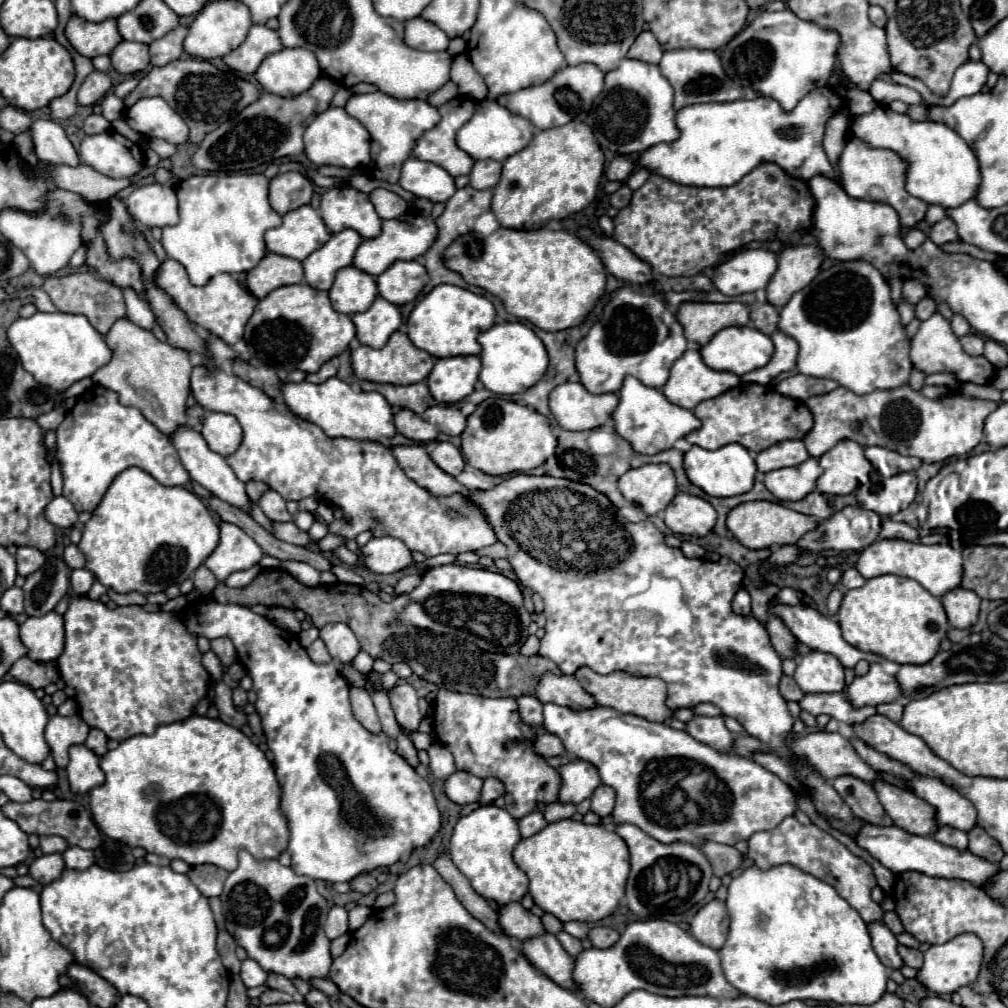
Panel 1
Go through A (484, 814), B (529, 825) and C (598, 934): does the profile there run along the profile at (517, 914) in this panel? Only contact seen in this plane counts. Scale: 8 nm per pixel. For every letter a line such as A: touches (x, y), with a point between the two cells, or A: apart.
A: touches (509, 902)
B: apart
C: apart

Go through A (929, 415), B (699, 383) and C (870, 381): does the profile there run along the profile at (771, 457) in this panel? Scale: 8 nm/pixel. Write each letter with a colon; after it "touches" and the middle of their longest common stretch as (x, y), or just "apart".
A: touches (806, 448)
B: apart
C: apart

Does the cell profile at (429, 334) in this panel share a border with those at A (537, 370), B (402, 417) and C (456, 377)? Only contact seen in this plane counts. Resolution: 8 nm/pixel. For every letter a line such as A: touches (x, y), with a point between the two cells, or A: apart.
A: touches (480, 333)
B: apart
C: touches (458, 355)

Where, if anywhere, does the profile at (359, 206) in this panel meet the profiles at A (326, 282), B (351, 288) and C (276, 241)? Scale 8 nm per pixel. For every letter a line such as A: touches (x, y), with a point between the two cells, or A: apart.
A: touches (350, 228)
B: apart
C: touches (323, 222)

